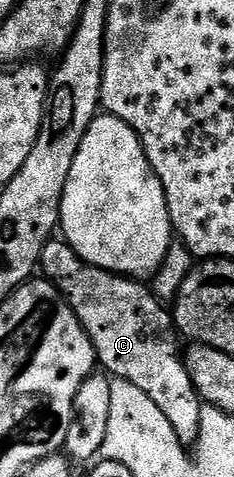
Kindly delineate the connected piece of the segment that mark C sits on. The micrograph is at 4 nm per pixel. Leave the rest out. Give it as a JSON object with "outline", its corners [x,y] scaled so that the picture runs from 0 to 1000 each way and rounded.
{"outline":[[[261,499],[201,505],[167,562],[188,585],[248,604],[338,667],[415,738],[419,765],[470,790],[594,809],[697,860],[765,927],[838,933],[859,908],[868,841],[791,774],[778,732],[756,732],[765,698],[735,652],[632,602],[620,606],[607,589],[410,562]]]}

